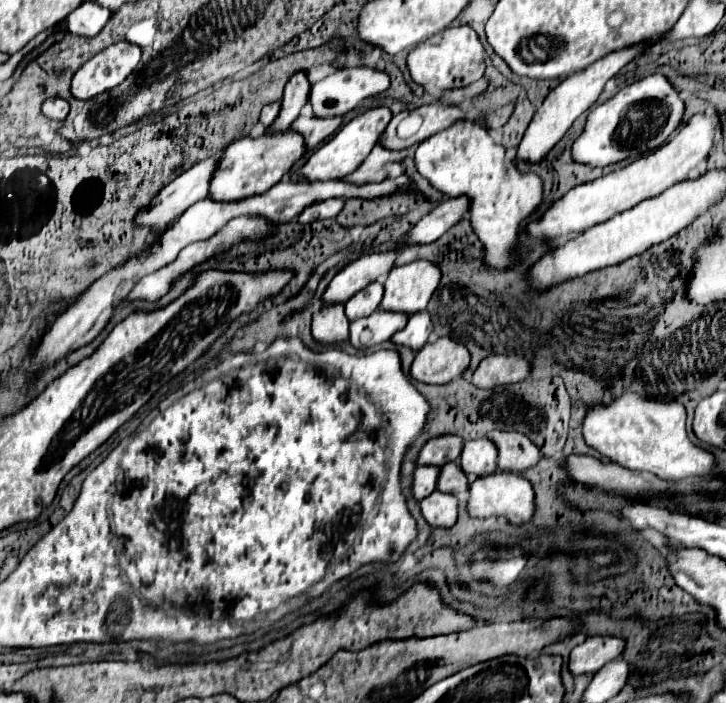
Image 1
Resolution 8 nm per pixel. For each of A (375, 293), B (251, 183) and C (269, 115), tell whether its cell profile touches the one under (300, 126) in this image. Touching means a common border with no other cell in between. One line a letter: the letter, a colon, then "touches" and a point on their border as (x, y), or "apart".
A: apart
B: touches (302, 136)
C: apart

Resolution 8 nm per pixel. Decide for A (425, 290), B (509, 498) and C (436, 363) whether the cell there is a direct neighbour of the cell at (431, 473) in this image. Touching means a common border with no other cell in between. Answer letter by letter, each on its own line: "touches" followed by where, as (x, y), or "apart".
A: apart
B: apart
C: apart

